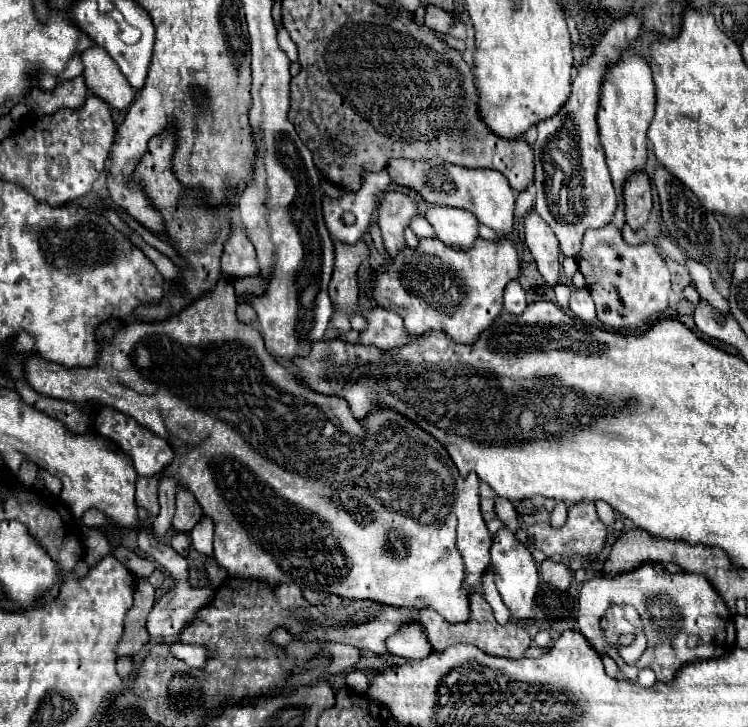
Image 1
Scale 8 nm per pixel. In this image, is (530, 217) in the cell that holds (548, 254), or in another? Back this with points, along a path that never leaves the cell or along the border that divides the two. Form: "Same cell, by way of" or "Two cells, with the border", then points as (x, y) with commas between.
Same cell, by way of (544, 255)

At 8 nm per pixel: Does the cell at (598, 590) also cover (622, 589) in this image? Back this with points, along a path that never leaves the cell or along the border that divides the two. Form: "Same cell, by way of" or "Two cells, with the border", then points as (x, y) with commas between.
Same cell, by way of (610, 590)

